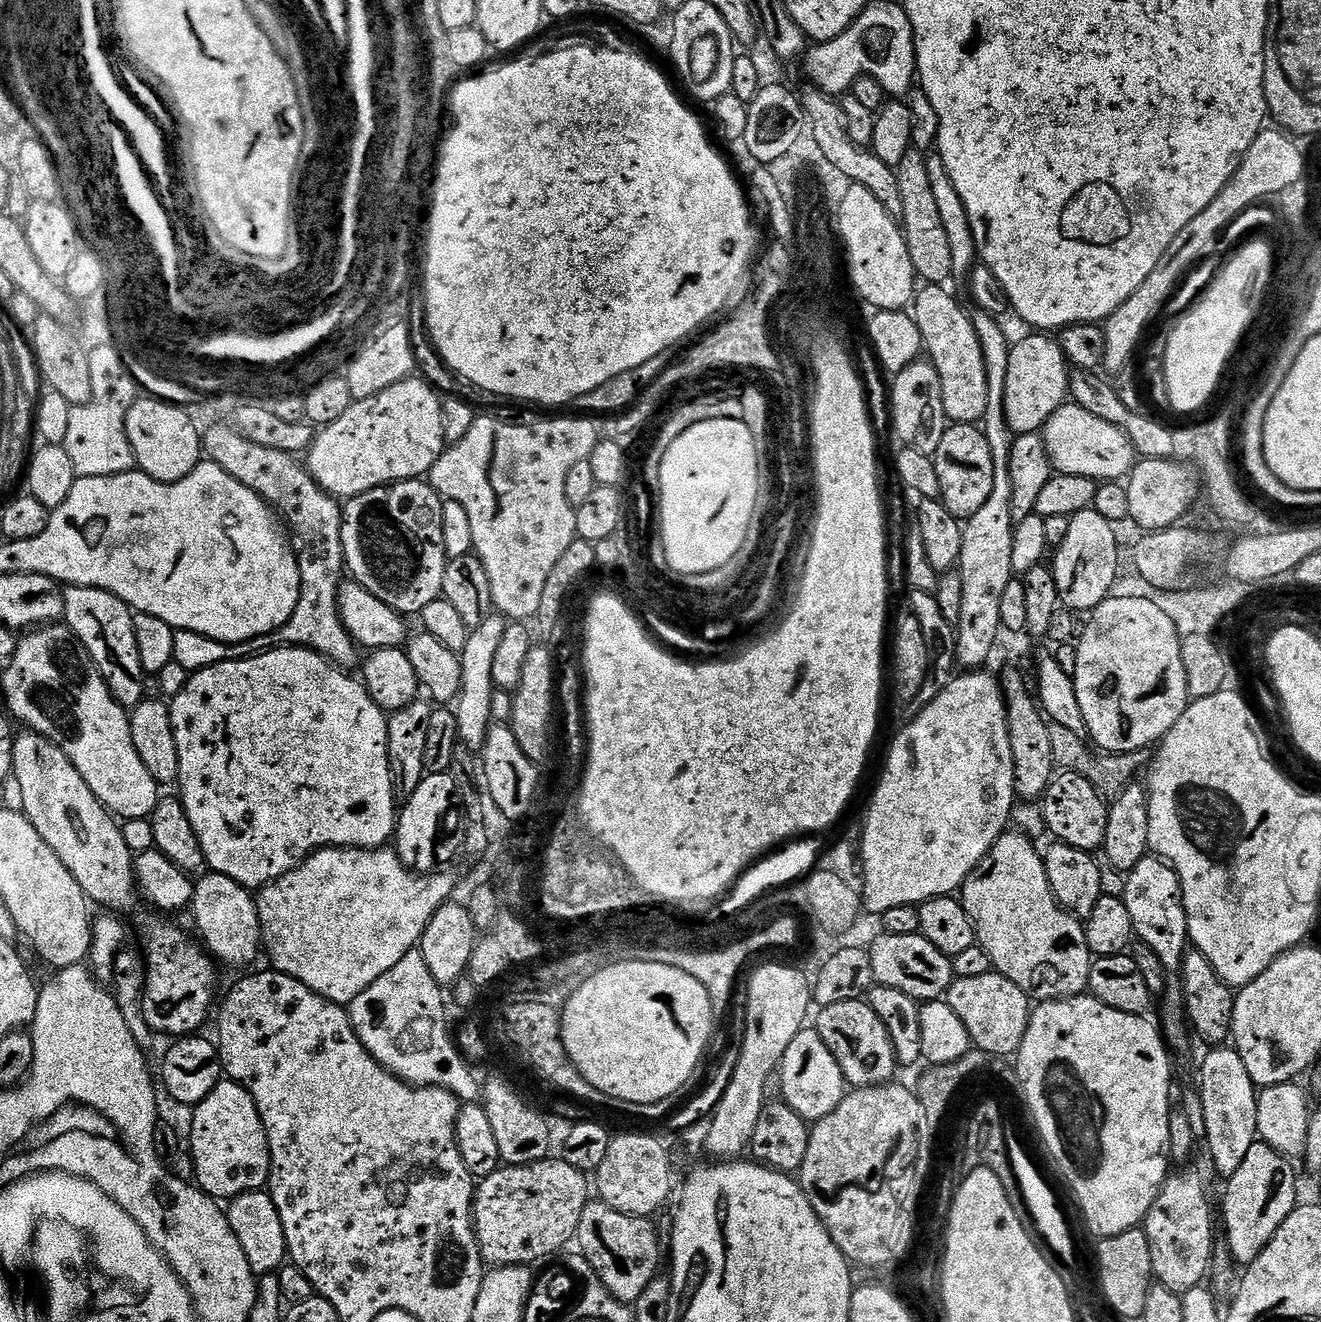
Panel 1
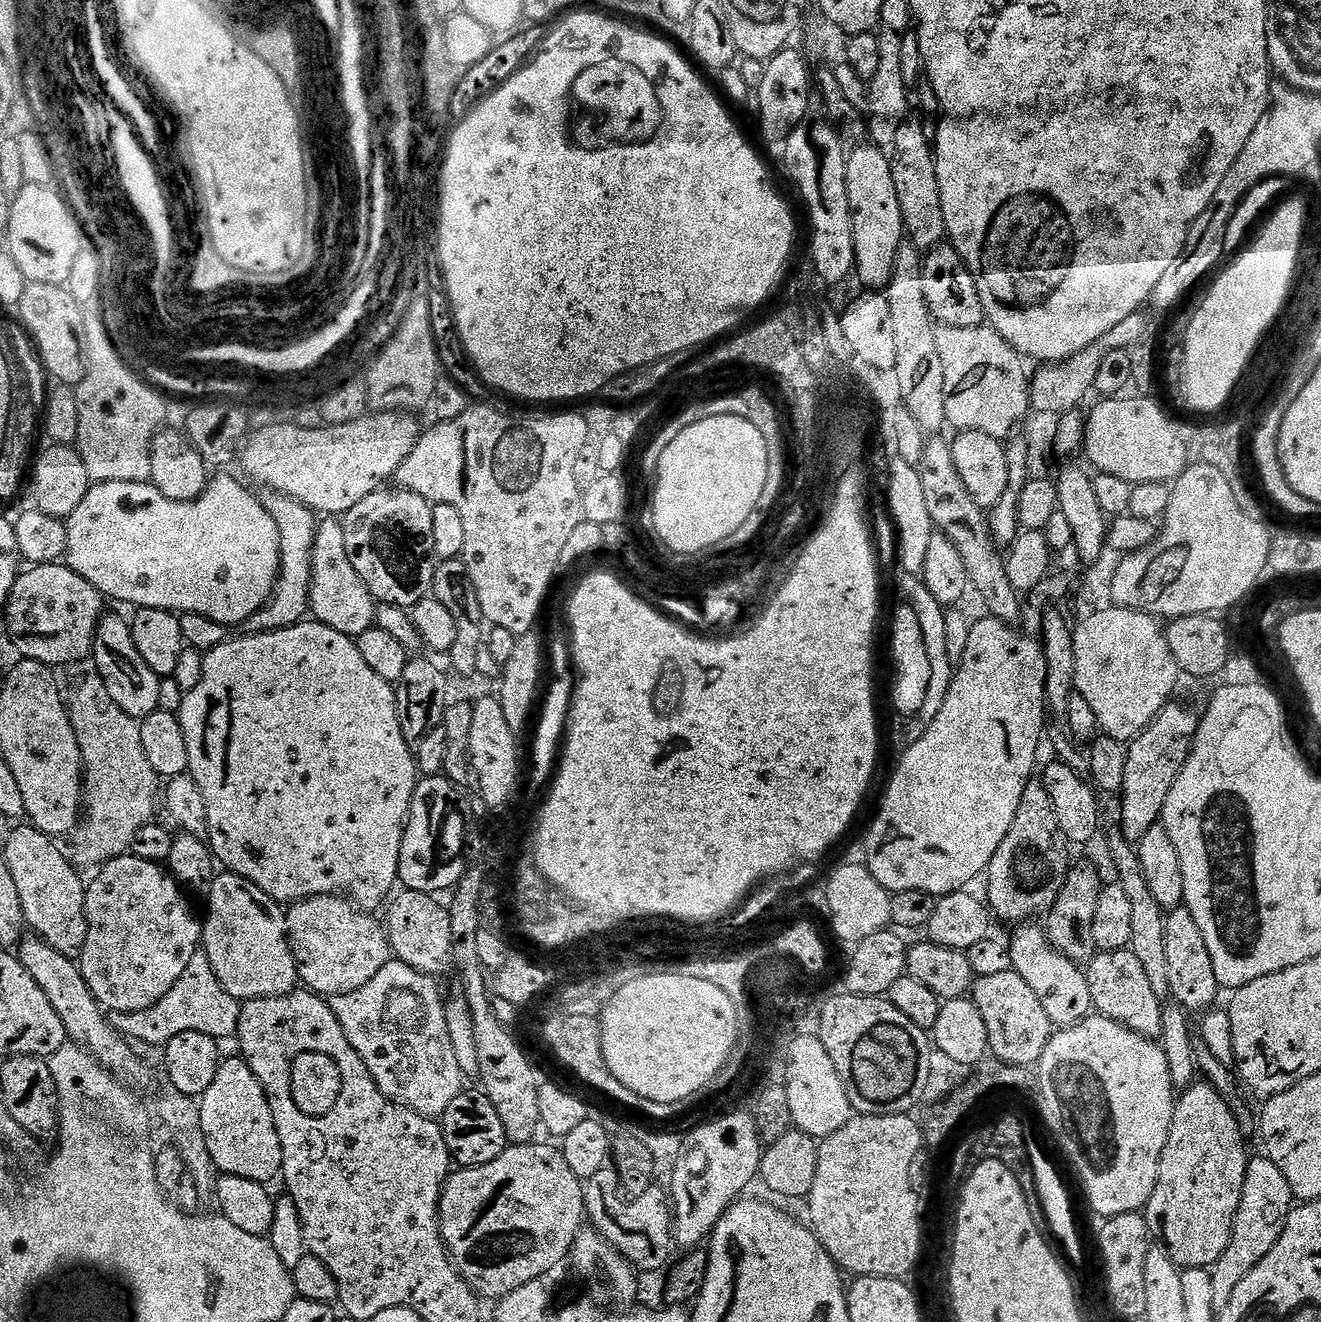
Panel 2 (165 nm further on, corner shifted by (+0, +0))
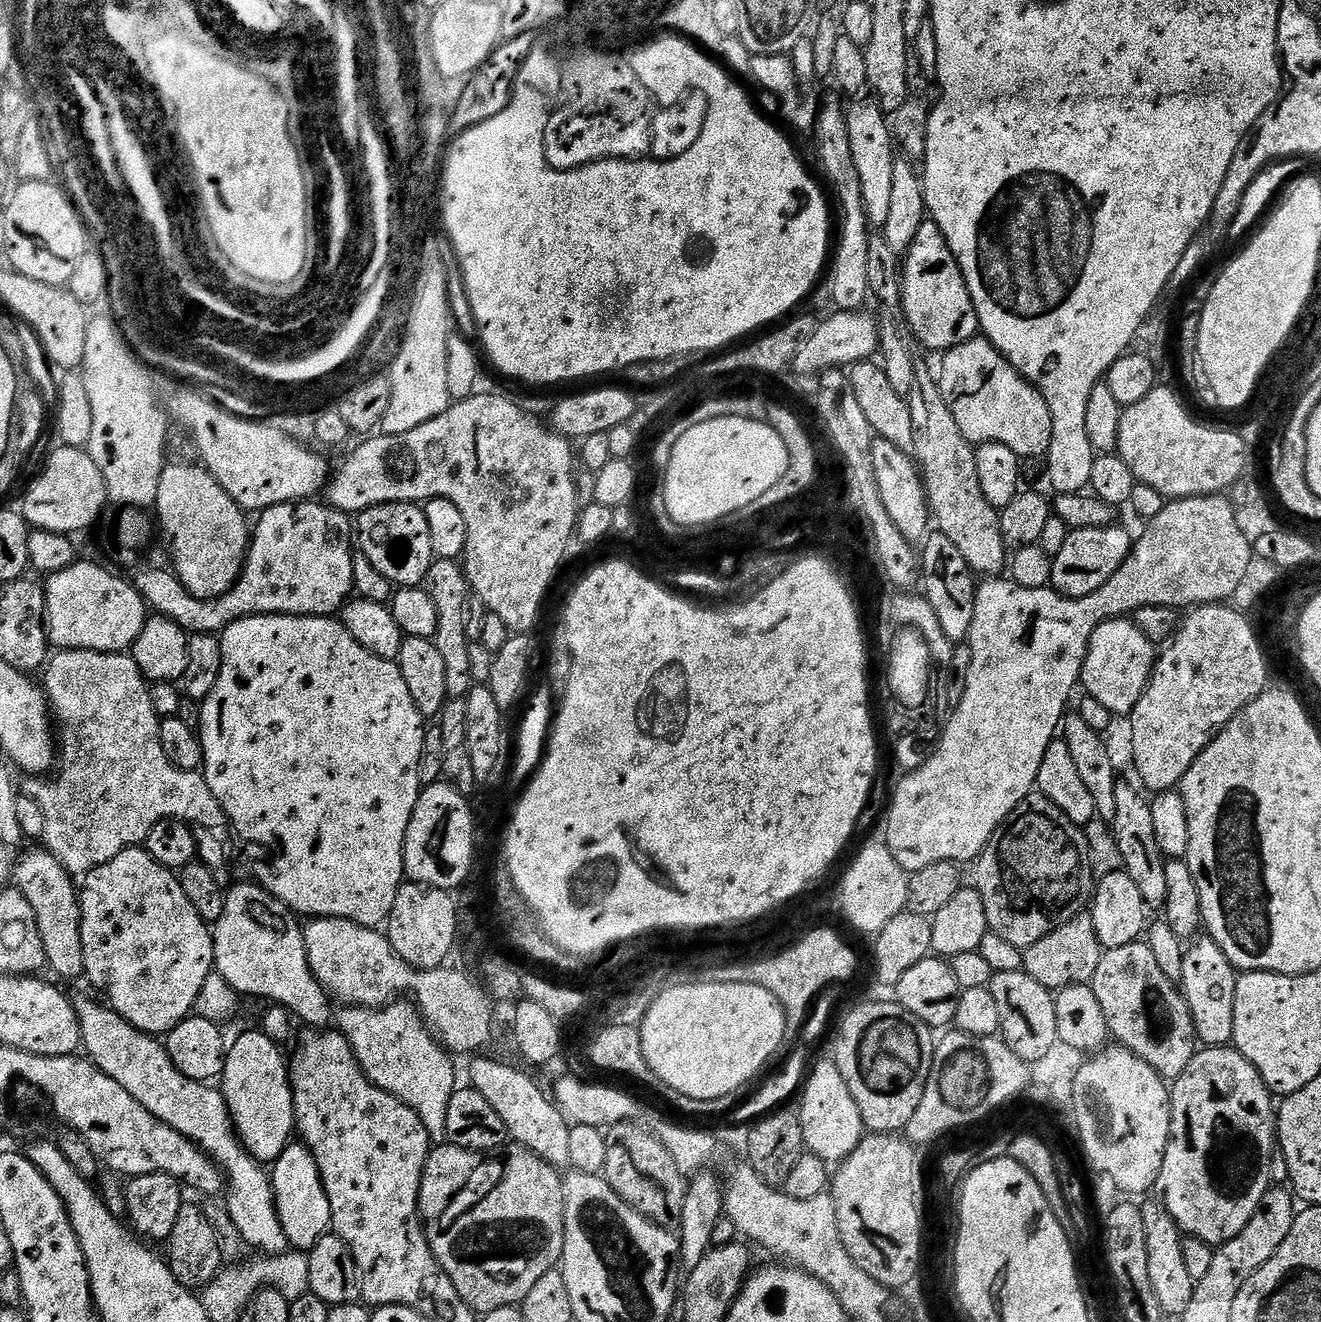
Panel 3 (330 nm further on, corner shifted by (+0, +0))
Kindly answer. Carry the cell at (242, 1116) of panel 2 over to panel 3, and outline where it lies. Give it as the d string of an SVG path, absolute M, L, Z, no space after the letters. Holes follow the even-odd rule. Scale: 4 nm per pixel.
M262 1030L242 1033L233 1044L231 1041L227 1045L222 1079L218 1084L235 1135L248 1153L264 1166L275 1162L294 1136L292 1087L288 1082L286 1056L280 1053L280 1048L281 1045Z

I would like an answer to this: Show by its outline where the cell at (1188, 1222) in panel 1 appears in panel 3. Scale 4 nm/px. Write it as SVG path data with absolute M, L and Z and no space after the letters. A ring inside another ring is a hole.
M1204 1046L1197 1051L1195 1058L1190 1062L1190 1066L1186 1066L1186 1070L1182 1070L1182 1074L1171 1085L1170 1099L1172 1101L1170 1134L1168 1135L1168 1145L1162 1158L1162 1170L1160 1171L1160 1179L1158 1181L1158 1193L1160 1192L1161 1198L1159 1197L1159 1199L1162 1201L1162 1207L1167 1210L1170 1218L1180 1227L1181 1233L1185 1237L1193 1240L1201 1240L1213 1246L1225 1244L1226 1242L1230 1242L1230 1238L1242 1234L1246 1222L1250 1222L1250 1218L1258 1210L1262 1198L1268 1193L1272 1179L1271 1156L1277 1147L1276 1114L1278 1108L1274 1103L1274 1097L1262 1082L1262 1078L1258 1072L1254 1070L1254 1066L1250 1066L1250 1062L1246 1062L1246 1058L1242 1058L1242 1054L1237 1052L1235 1047L1209 1048Z

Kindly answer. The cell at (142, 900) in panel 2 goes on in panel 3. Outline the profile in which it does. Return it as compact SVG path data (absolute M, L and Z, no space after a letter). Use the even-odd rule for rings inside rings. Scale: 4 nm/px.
M137 846L128 848L122 854L110 858L110 862L106 862L89 872L87 876L83 877L82 883L79 885L78 895L80 897L84 976L98 991L104 992L105 998L103 997L103 999L107 1001L112 1011L120 1015L126 1022L130 1022L140 1032L149 1034L160 1034L156 1032L167 1034L173 1028L177 1028L183 1020L187 1020L189 1016L193 1015L199 992L205 986L208 976L214 972L216 959L214 958L212 928L209 921L200 917L198 910L194 910L194 906L190 906L190 898L186 898L186 894L182 894L179 879L169 869L164 868L158 862L154 862L152 856L143 847Z

